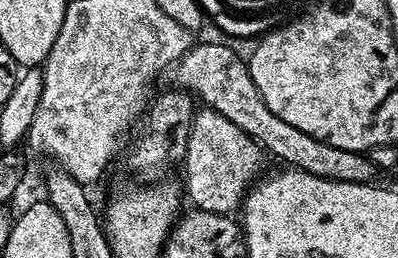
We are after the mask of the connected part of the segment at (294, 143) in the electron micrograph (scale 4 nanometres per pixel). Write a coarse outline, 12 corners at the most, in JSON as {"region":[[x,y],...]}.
{"region":[[198,41],[172,67],[286,167],[372,183],[368,155],[335,148],[267,108],[248,61]]}

